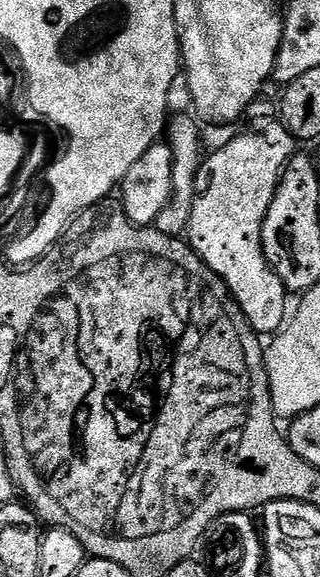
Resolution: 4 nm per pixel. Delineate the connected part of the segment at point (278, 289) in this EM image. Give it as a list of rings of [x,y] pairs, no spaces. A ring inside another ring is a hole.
[[[274,120],[271,126],[266,126],[263,130],[254,130],[251,134],[242,134],[239,138],[226,140],[222,144],[222,149],[211,153],[199,168],[200,193],[190,207],[188,241],[191,248],[204,259],[208,268],[212,268],[212,272],[216,272],[226,281],[227,288],[234,295],[234,301],[244,312],[254,333],[259,336],[277,334],[288,318],[287,288],[280,276],[276,276],[262,251],[262,222],[266,219],[266,213],[274,199],[278,181],[282,179],[282,169],[295,153],[295,138],[278,120]]]

